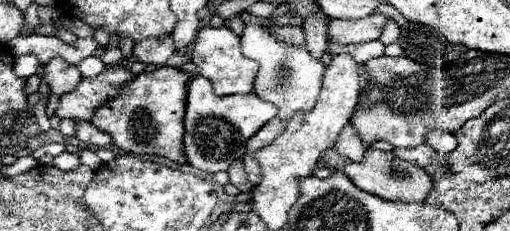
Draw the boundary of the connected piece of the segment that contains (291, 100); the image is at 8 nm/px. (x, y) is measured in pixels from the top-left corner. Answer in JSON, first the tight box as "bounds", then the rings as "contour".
{"bounds":[241,23,323,185],"contour":[[[245,23],[243,35],[241,35],[241,51],[245,57],[253,59],[259,63],[259,71],[255,75],[253,81],[253,91],[257,93],[257,97],[263,97],[263,101],[271,101],[273,105],[277,105],[277,115],[273,117],[273,121],[269,121],[267,125],[263,125],[263,129],[259,129],[259,133],[255,133],[255,137],[251,137],[251,141],[247,141],[247,149],[243,155],[243,165],[245,165],[245,173],[247,179],[253,185],[259,185],[261,181],[261,173],[259,173],[259,161],[255,161],[255,155],[259,149],[271,145],[271,141],[275,141],[275,137],[279,137],[279,133],[283,133],[283,129],[287,127],[287,121],[293,117],[295,111],[309,111],[311,105],[315,105],[315,99],[321,91],[321,81],[323,81],[323,63],[319,59],[315,59],[305,45],[291,45],[291,43],[283,43],[281,39],[277,39],[267,27],[259,25],[259,23]]]}

